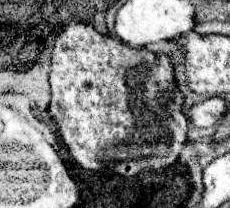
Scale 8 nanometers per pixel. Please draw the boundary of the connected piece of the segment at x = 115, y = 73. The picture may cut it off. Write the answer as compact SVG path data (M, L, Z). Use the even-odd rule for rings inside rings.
M68 23L54 41L50 69L50 115L58 125L60 139L72 159L86 171L108 169L122 177L134 177L146 169L162 171L176 165L186 143L188 121L182 111L182 95L174 83L174 71L166 55L156 55L148 63L146 51L132 49L118 39L98 33L88 23Z

